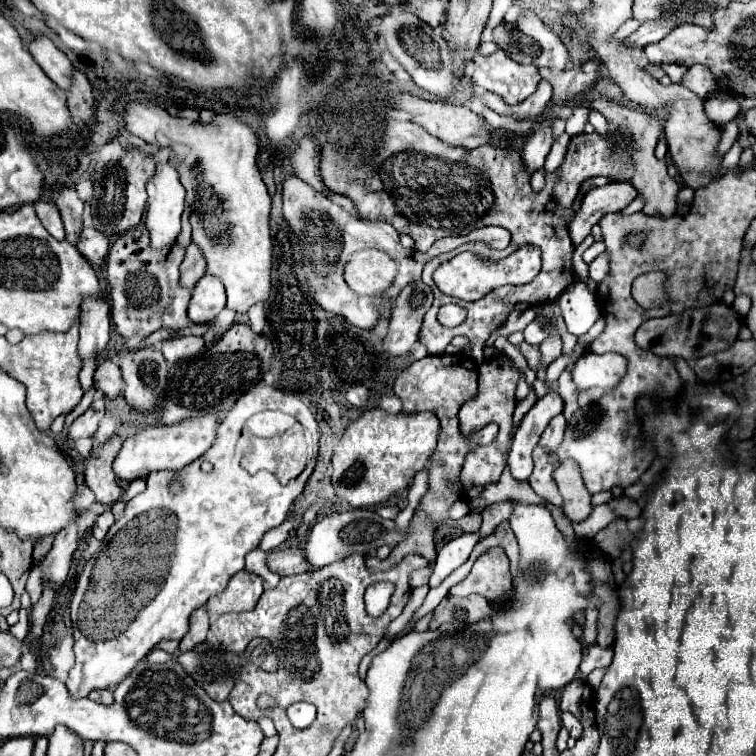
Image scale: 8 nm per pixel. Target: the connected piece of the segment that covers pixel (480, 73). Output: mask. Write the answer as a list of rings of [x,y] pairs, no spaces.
[[[501,49],[489,57],[475,55],[473,63],[475,63],[473,85],[493,91],[513,105],[535,93],[541,81],[537,67],[517,63]]]

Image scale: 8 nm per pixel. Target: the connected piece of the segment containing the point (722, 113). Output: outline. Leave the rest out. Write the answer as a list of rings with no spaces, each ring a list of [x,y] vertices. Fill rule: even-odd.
[[[713,97],[713,99],[707,99],[705,101],[705,113],[707,117],[715,123],[715,125],[725,125],[729,121],[733,121],[739,113],[739,101],[737,99],[719,99],[719,97]]]

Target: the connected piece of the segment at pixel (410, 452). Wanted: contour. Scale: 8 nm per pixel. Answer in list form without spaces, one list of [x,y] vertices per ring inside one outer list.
[[[375,407],[367,409],[363,419],[357,419],[351,429],[353,431],[343,433],[331,459],[331,483],[341,501],[347,501],[351,507],[365,509],[383,505],[393,493],[411,485],[415,473],[427,465],[437,445],[439,419],[431,411],[391,415]]]

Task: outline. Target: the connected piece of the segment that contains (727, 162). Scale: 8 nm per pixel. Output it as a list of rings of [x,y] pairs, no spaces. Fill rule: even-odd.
[[[735,143],[723,157],[723,169],[727,169],[727,171],[735,169],[737,163],[739,163],[739,155],[741,155],[741,147]]]

